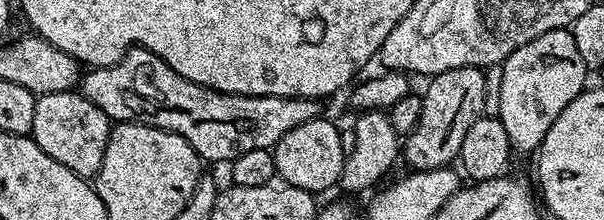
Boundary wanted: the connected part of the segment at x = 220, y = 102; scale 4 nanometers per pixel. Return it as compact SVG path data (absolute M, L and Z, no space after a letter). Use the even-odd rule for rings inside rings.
M141 46L132 47L113 66L89 69L81 77L78 90L90 104L102 108L113 123L137 122L182 136L205 163L230 164L242 152L272 150L286 132L322 114L321 103L314 98L227 94L194 84L194 80L178 76L170 64Z

